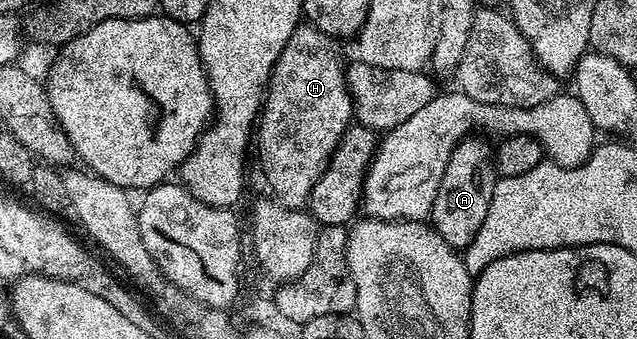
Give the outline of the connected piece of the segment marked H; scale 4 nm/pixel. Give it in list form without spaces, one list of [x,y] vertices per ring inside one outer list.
[[[298,26],[292,37],[288,37],[288,45],[284,45],[274,72],[270,74],[260,118],[256,124],[256,151],[258,147],[258,159],[262,162],[262,171],[270,186],[269,194],[293,211],[309,204],[312,189],[316,181],[320,181],[330,154],[342,140],[342,134],[352,126],[354,119],[354,102],[346,87],[346,67],[338,56],[337,45],[339,44],[333,38],[314,26]]]

